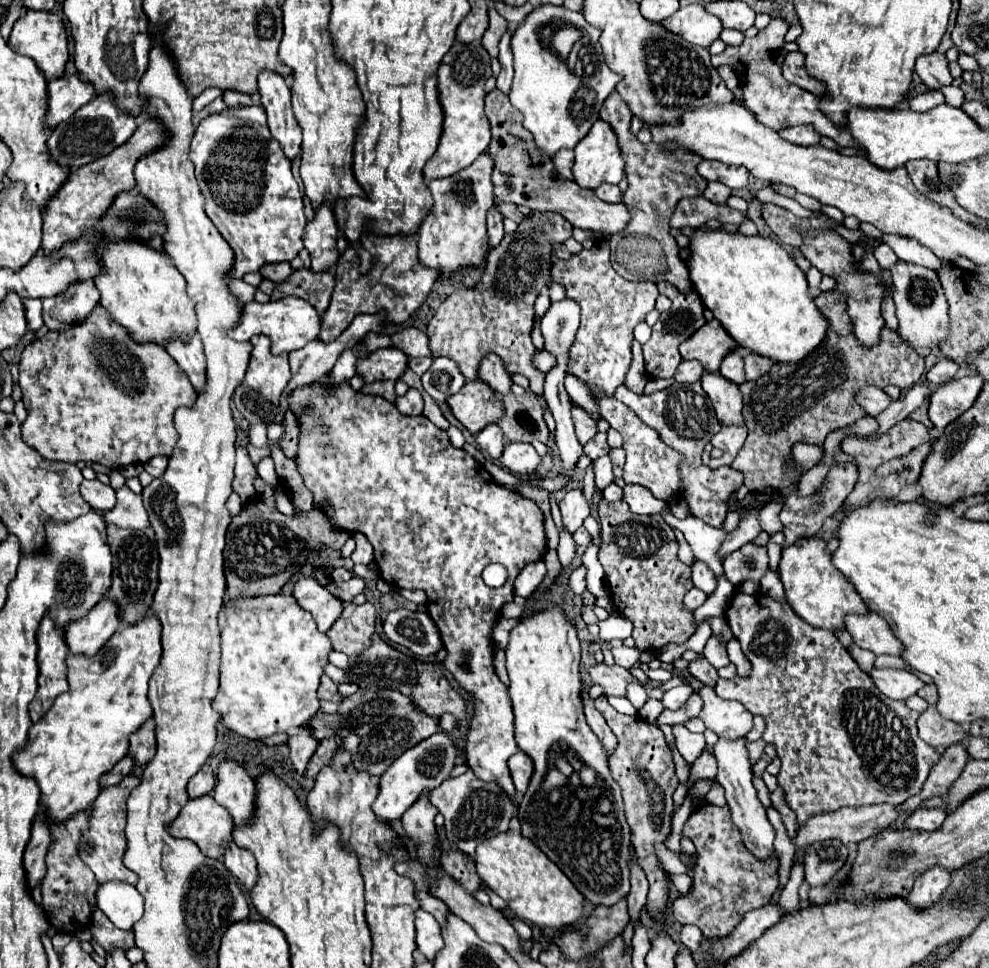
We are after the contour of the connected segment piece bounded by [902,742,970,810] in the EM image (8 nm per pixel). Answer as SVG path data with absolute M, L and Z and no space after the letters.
M958 742L958 744L954 744L954 746L948 746L948 748L942 752L940 760L932 766L932 770L930 770L930 774L928 774L928 780L926 780L926 784L922 786L920 794L912 796L912 798L906 800L902 806L908 808L908 810L916 810L916 806L918 806L922 800L926 800L926 798L930 798L930 796L936 796L936 794L948 792L948 786L962 774L962 770L964 770L964 766L966 766L968 760L970 760L970 758L966 756L966 742Z

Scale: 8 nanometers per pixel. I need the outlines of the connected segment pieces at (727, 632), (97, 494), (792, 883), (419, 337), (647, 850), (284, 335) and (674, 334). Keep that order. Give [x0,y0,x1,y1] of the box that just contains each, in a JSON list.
[[708,618,734,644],[80,480,116,510],[778,864,804,912],[390,328,430,356],[596,696,678,922],[230,296,320,354],[642,282,706,378]]

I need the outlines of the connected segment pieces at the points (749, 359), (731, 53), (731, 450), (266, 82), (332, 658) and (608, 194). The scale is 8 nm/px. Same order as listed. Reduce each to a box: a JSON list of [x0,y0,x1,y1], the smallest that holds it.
[[744,352,774,380],[712,18,856,146],[708,426,746,468],[258,72,302,160],[328,651,354,671],[594,184,622,204]]

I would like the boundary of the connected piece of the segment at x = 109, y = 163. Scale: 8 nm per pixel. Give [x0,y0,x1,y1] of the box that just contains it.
[42,120,162,252]

